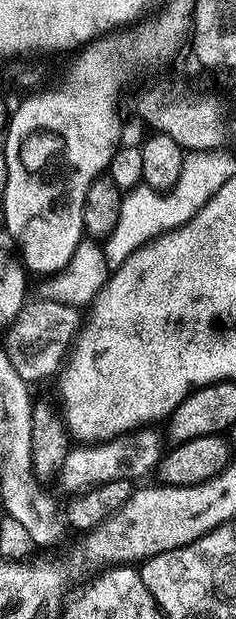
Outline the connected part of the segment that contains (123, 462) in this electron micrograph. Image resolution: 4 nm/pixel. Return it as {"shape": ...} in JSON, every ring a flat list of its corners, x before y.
{"shape":[[140,427,132,432,123,433,119,437,114,437,111,441,100,441,98,443,87,443,87,451,83,451,83,443,76,444,75,455,69,459,67,467,65,467,65,475,57,475,57,477,65,477,65,487,69,487,69,495,77,495,77,487,86,487,87,490,96,489,99,485,113,483,114,481,138,482,138,477,147,477,156,472,163,460,165,454,165,444,163,445,163,437,158,433,155,427]]}

